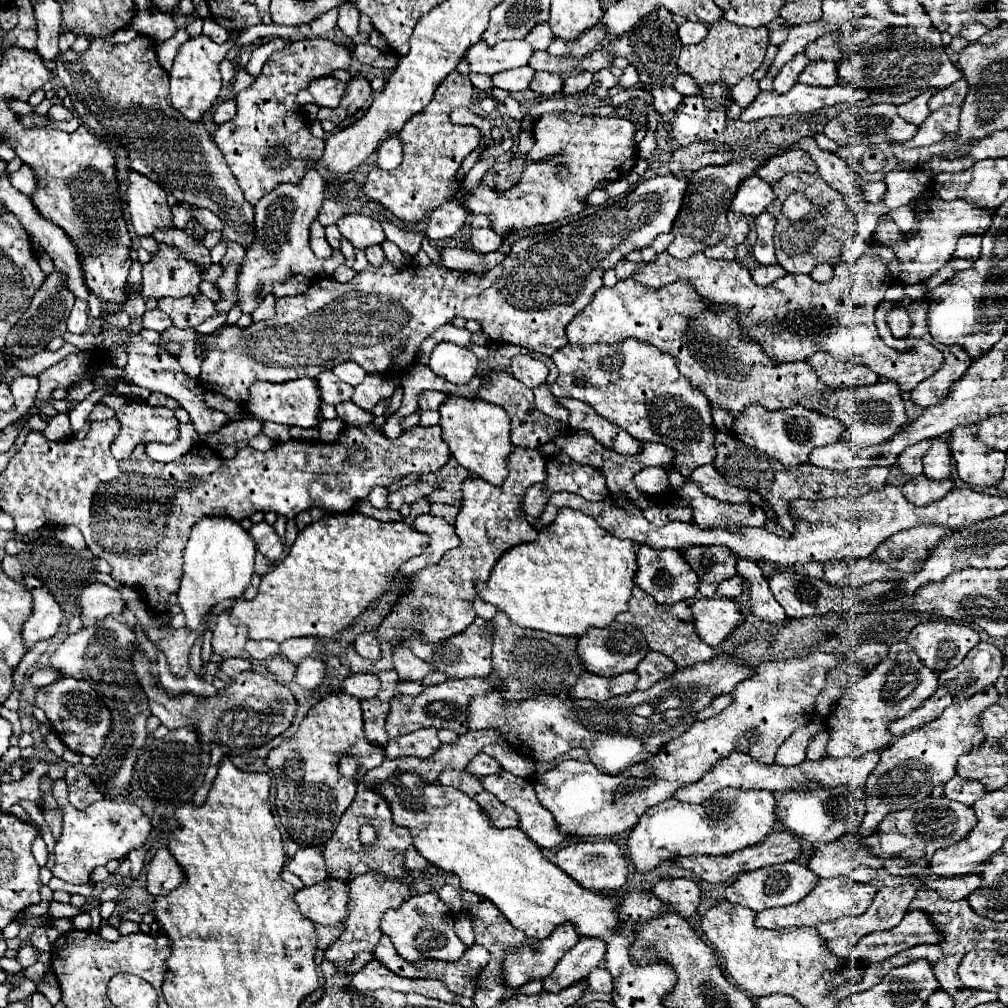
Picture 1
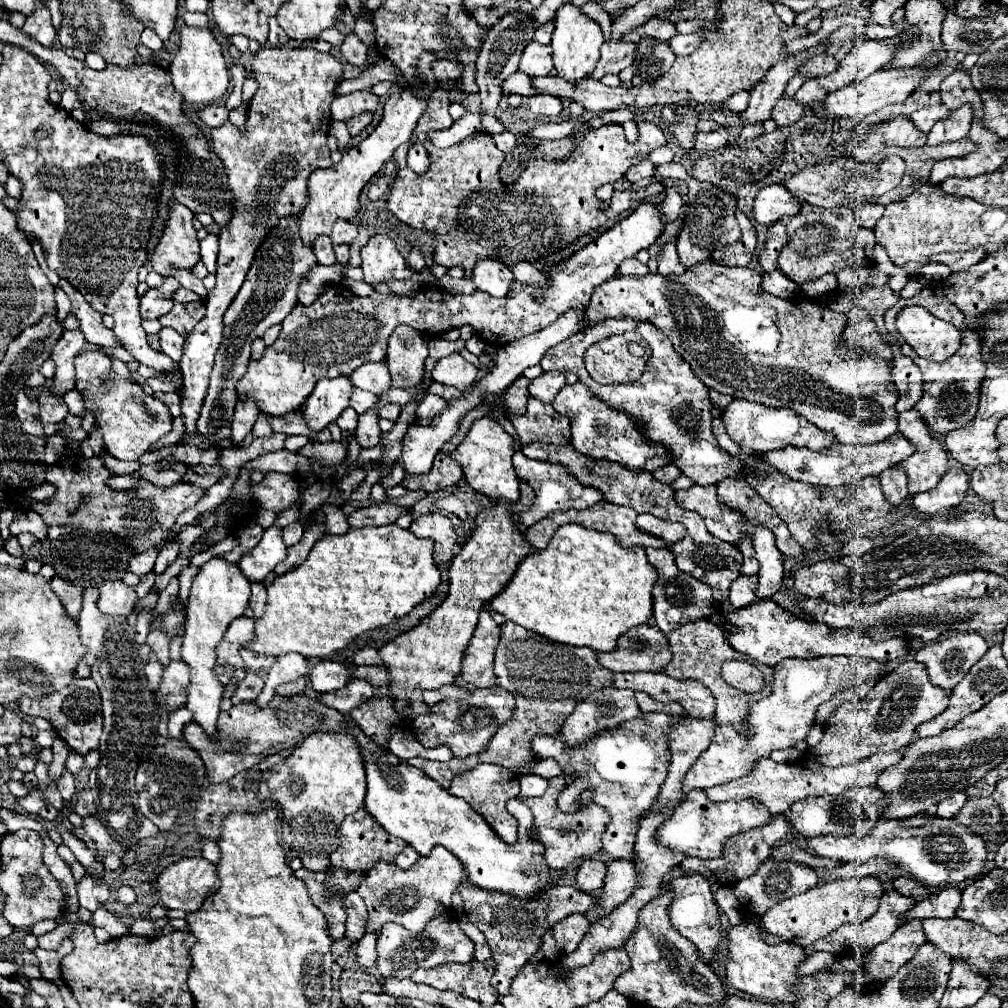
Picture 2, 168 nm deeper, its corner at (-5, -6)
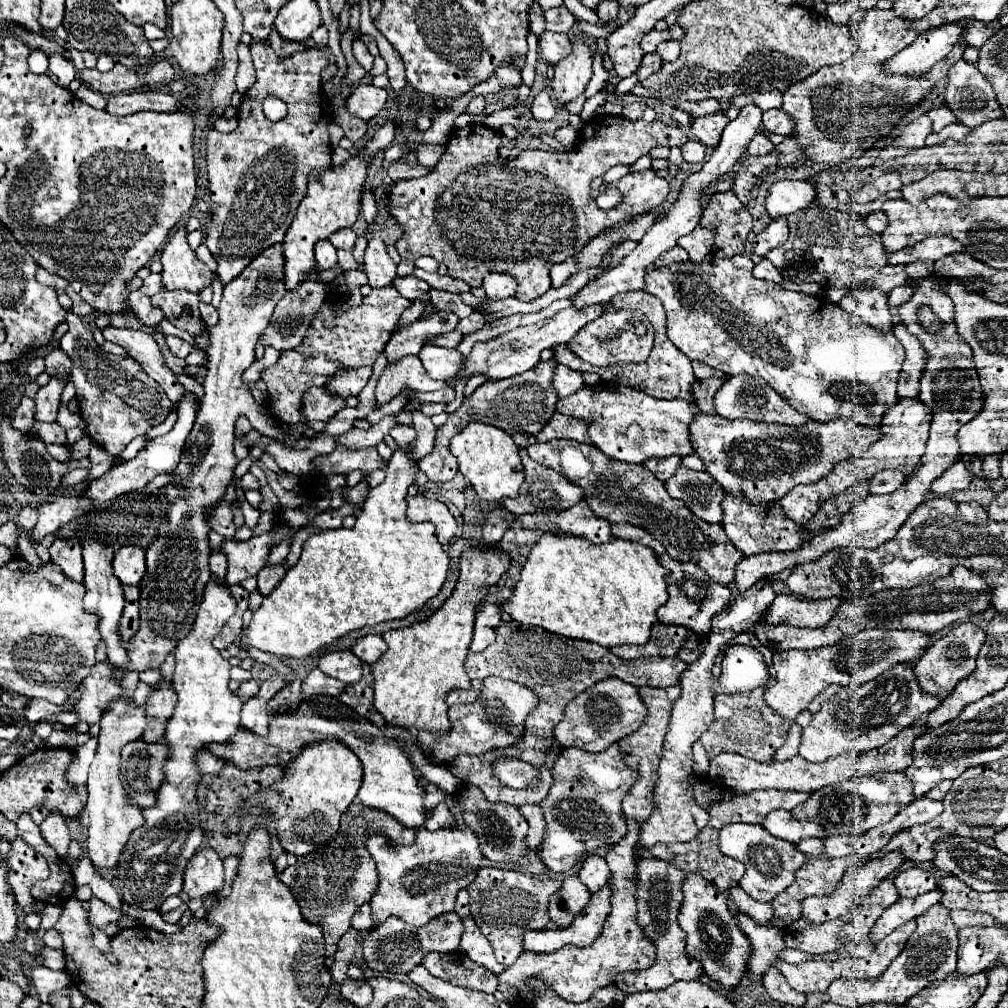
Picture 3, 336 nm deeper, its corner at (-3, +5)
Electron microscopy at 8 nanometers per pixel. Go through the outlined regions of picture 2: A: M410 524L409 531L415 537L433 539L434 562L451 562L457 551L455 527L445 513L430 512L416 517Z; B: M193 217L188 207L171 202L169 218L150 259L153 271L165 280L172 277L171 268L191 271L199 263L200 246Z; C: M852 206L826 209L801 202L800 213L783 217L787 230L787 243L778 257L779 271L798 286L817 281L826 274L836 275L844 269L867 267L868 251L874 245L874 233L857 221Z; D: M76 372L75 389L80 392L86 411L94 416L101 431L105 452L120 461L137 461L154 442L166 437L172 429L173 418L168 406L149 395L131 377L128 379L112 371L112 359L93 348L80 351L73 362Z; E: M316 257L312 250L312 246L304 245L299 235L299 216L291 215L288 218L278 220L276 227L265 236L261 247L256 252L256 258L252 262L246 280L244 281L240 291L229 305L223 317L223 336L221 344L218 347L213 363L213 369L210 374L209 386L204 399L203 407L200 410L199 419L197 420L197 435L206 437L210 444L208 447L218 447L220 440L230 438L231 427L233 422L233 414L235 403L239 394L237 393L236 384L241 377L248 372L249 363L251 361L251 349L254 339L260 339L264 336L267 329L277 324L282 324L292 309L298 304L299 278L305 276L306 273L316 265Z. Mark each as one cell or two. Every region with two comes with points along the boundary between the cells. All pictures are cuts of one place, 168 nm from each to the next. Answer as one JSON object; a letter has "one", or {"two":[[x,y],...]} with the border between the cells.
{"A":"one","B":"one","C":"one","D":"one","E":"one"}

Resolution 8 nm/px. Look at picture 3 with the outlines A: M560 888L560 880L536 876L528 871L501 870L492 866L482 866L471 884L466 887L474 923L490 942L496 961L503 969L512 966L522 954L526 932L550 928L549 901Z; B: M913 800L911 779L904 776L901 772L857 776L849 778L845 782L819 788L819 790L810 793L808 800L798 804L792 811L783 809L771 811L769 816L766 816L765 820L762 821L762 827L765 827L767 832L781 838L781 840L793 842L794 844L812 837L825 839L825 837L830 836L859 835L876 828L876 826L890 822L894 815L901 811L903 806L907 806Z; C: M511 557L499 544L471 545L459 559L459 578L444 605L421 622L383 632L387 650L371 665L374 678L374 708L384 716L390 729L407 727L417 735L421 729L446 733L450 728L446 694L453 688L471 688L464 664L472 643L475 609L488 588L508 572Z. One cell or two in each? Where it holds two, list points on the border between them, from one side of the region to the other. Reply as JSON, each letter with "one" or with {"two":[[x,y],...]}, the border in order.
{"A":"one","B":{"two":[[791,811],[790,813],[796,819],[811,820],[819,823],[825,829],[827,836]]},"C":"one"}

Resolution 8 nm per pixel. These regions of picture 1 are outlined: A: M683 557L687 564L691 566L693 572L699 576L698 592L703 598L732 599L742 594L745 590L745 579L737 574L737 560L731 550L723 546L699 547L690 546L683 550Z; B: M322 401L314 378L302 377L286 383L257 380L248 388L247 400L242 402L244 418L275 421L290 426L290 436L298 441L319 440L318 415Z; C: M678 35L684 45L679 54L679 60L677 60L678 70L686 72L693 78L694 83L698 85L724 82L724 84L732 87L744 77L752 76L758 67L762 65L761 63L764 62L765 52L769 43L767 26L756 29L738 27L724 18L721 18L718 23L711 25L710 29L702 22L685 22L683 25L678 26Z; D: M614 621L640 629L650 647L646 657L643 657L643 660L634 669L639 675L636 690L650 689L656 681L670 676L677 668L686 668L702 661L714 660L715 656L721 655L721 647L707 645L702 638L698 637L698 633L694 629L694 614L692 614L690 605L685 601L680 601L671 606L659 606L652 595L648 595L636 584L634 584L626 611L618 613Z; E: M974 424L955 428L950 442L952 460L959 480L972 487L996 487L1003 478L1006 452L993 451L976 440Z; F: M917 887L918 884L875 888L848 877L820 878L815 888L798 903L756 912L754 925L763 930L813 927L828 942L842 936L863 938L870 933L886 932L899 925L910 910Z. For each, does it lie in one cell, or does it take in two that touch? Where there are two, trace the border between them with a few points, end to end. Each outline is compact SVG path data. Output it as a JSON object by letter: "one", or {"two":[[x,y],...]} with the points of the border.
{"A":{"two":[[738,574],[723,580],[716,587],[715,596]]},"B":{"two":[[318,425],[309,427],[290,426]]},"C":{"two":[[708,29],[707,34],[701,40],[684,46]]},"D":{"two":[[650,650],[665,653],[678,667]]},"E":"one","F":{"two":[[878,888],[870,904],[861,914],[840,916],[832,920],[819,922],[813,927]]}}

